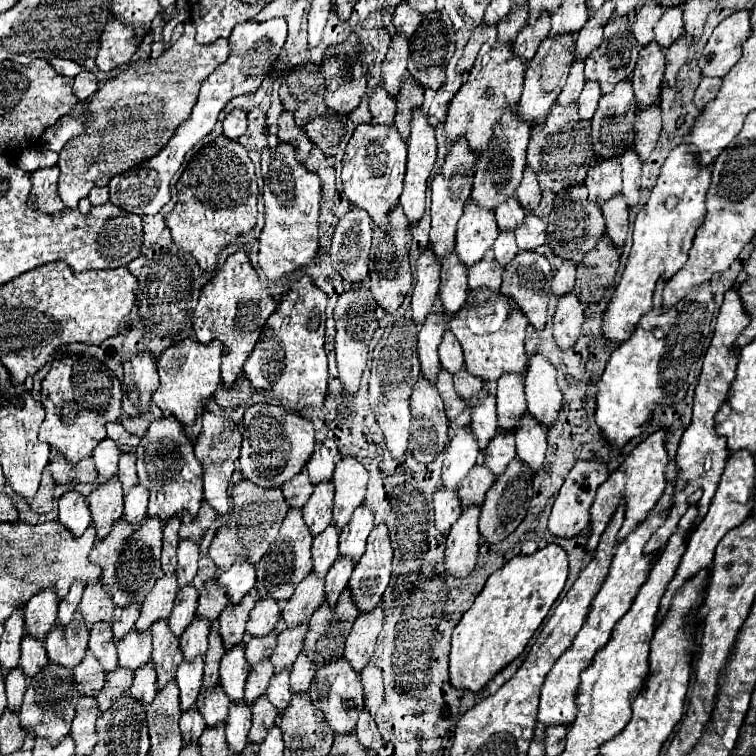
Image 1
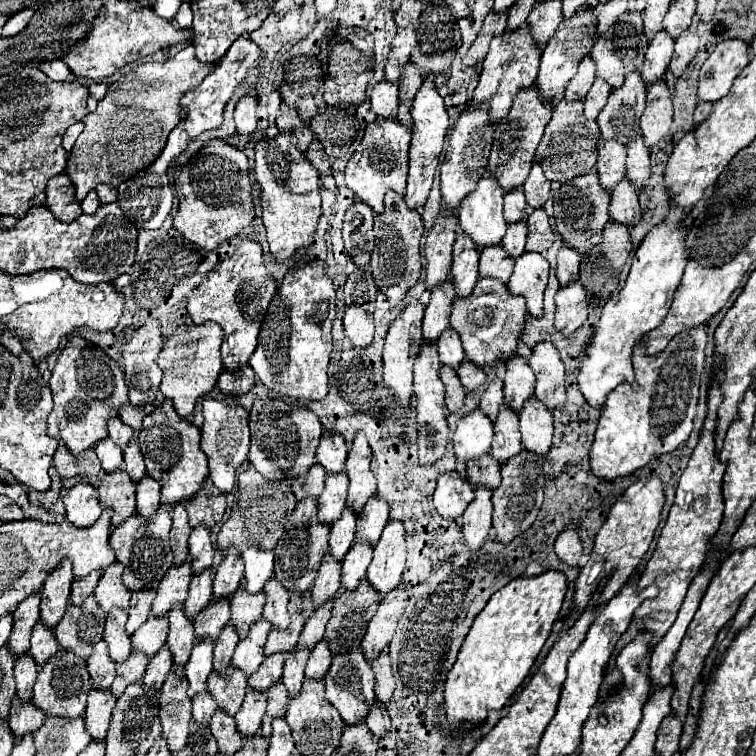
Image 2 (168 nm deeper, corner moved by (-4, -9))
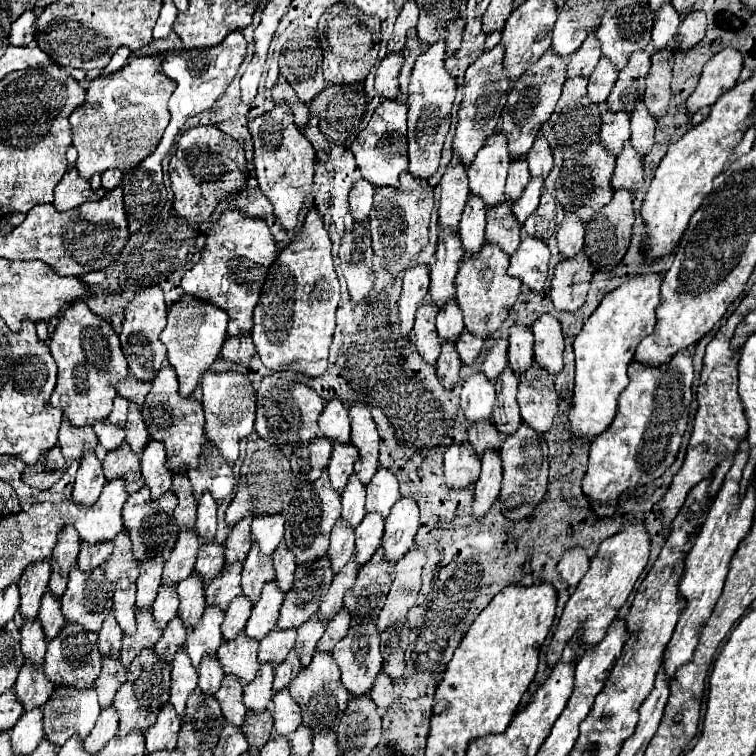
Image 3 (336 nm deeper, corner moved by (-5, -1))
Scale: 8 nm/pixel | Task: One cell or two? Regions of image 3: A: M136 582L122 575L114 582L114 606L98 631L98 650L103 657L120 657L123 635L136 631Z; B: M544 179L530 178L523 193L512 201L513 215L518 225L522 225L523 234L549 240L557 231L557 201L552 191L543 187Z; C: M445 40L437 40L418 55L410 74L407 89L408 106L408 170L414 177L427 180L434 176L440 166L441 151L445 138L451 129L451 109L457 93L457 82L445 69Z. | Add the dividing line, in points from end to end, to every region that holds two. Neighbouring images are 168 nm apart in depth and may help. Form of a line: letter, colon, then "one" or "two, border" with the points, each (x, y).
A: two, border (113, 610), (117, 625), (124, 634)
B: two, border (544, 189), (540, 193), (536, 210), (524, 221), (523, 225)
C: one

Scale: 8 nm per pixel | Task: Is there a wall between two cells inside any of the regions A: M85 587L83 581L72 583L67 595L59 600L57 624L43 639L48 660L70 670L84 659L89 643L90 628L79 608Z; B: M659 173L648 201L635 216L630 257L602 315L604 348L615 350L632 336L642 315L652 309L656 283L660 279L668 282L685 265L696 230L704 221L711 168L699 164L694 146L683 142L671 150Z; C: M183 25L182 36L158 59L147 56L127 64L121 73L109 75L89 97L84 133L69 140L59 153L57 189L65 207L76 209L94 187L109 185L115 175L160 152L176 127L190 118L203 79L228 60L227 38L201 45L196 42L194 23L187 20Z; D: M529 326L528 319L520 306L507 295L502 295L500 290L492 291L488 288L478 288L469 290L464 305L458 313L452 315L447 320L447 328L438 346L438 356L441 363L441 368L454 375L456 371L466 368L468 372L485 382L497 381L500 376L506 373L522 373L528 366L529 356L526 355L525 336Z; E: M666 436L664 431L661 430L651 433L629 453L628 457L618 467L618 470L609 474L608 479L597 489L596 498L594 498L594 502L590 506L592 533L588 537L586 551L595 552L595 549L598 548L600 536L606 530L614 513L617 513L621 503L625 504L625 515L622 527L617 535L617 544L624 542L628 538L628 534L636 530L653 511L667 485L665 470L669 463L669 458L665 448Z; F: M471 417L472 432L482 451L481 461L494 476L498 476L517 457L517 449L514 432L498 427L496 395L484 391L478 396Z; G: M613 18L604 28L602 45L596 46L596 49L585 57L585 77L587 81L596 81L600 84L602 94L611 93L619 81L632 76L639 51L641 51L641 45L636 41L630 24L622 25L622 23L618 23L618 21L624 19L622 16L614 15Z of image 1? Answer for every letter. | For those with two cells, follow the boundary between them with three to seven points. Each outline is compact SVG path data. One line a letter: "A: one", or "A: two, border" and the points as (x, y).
A: two, border (78, 608), (66, 624), (57, 624)
B: one
C: one
D: two, border (448, 327), (462, 349), (465, 367)
E: one
F: two, border (498, 427), (487, 445), (481, 450)
G: one

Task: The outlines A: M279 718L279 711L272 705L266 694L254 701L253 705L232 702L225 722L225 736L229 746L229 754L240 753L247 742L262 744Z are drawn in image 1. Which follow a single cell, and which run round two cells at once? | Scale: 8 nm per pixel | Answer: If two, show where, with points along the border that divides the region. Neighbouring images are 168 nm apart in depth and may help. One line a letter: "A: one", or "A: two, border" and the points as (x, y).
A: two, border (253, 705), (251, 707), (251, 724), (246, 737), (247, 741)

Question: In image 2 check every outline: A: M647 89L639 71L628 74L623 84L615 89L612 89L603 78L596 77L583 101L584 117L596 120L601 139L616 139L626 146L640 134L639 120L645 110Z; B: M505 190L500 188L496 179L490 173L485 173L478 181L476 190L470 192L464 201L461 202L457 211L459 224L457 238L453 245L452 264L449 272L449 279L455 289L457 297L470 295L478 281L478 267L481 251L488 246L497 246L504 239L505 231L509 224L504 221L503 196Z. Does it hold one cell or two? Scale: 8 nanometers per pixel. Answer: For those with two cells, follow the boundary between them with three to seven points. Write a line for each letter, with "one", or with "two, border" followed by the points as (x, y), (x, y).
A: two, border (613, 89), (598, 112), (596, 119)
B: two, border (458, 230), (470, 240), (480, 251)

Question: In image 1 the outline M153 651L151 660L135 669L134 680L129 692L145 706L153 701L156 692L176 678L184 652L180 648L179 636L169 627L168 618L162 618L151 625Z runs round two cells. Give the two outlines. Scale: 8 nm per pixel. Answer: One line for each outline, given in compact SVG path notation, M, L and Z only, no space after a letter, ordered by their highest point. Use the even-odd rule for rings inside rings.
M162 618L151 625L153 651L151 661L155 663L157 690L162 689L176 678L180 663L184 661L184 652L180 648L179 636L169 627L168 618Z
M148 660L146 664L135 669L134 680L130 686L129 692L132 697L142 701L145 706L153 701L157 692L157 674L156 666L153 661Z

